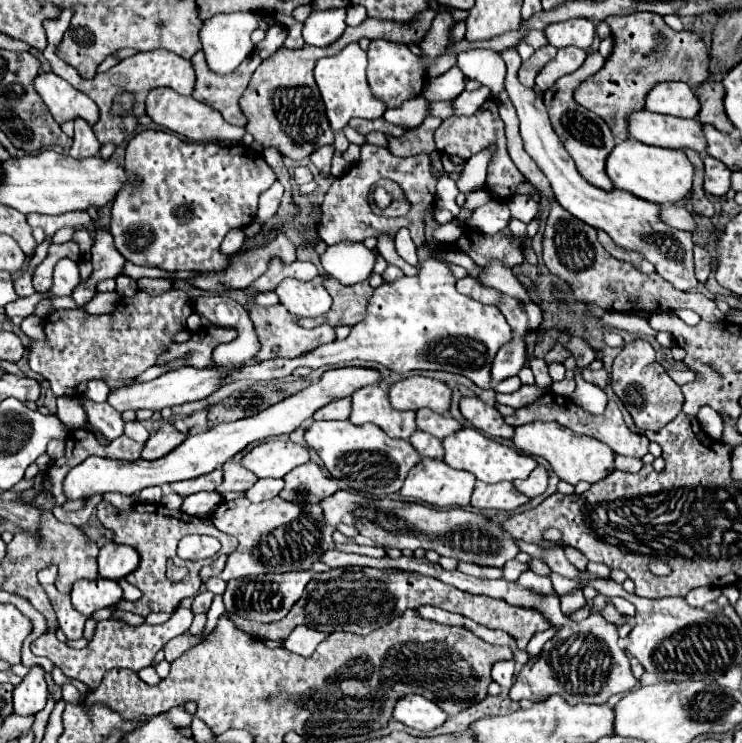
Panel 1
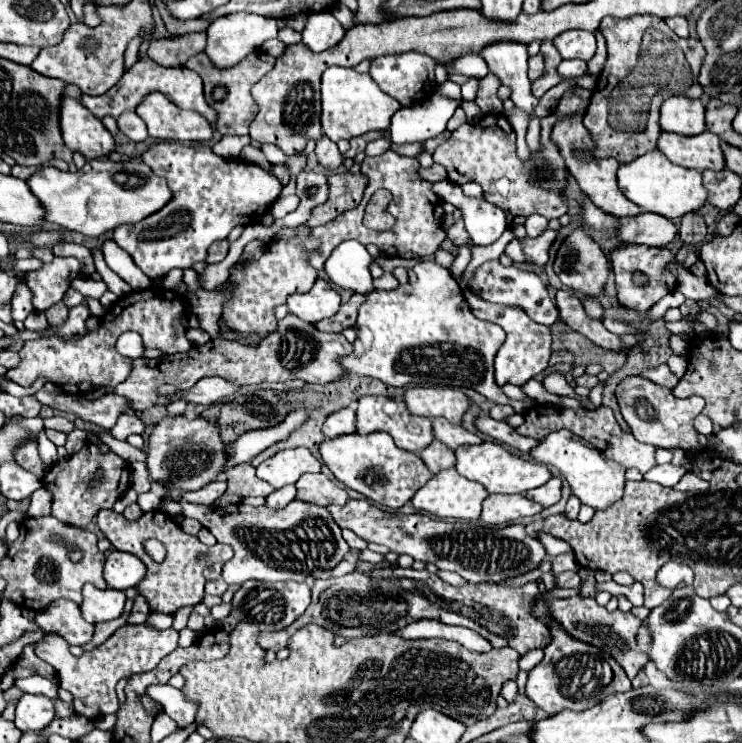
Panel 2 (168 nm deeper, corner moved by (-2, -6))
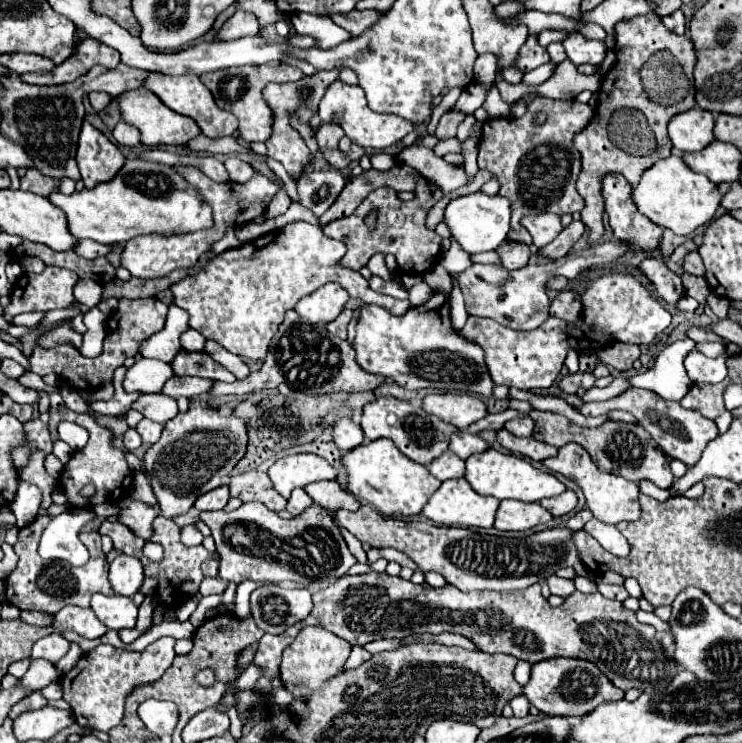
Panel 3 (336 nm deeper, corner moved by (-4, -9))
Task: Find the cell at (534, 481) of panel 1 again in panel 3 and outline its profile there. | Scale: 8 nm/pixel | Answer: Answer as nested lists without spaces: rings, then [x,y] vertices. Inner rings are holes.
[[[567,490],[555,498],[545,498],[543,502],[539,502],[543,508],[547,508],[553,516],[565,516],[569,512],[573,512],[573,508],[577,506],[577,494],[573,490]]]

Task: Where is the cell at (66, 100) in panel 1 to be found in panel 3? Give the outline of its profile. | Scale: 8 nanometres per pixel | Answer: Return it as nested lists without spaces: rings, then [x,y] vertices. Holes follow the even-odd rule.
[[[85,120],[79,136],[77,164],[85,188],[95,188],[99,182],[113,180],[125,164],[125,158],[121,150],[113,142],[109,142],[109,138],[103,132],[93,128]]]

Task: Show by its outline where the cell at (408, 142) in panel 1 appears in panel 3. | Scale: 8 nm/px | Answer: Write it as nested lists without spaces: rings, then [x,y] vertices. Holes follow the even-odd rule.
[[[457,110],[445,112],[445,114],[441,116],[441,120],[439,120],[439,126],[437,126],[435,136],[437,136],[439,140],[445,140],[445,138],[455,136],[457,126],[459,126],[463,120],[465,120],[465,114],[461,114],[461,112],[457,112]]]

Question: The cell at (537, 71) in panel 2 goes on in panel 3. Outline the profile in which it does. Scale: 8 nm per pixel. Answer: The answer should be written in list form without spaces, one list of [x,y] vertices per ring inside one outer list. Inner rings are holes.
[[[529,36],[527,42],[519,50],[519,56],[515,60],[515,66],[521,68],[523,72],[527,72],[527,70],[533,70],[535,66],[541,66],[547,60],[549,60],[549,54],[547,54],[545,48],[539,46],[537,36]]]

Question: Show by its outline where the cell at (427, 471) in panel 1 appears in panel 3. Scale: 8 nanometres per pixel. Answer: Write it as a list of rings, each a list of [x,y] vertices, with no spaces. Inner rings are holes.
[[[457,478],[441,484],[441,488],[423,508],[423,516],[433,520],[435,524],[453,524],[461,528],[491,528],[497,508],[497,498],[475,494],[465,478]]]

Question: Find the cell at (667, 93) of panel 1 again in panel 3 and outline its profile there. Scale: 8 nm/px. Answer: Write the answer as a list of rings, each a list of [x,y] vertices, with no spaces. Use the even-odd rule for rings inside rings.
[[[699,108],[677,114],[669,122],[669,138],[673,142],[673,148],[679,152],[699,152],[709,146],[715,140],[715,120],[715,114]]]

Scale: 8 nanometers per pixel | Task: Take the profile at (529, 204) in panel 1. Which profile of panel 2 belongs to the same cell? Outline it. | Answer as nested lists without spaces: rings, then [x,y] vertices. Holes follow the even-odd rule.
[[[533,213],[533,215],[529,215],[525,219],[525,229],[527,229],[529,237],[537,237],[537,235],[541,235],[541,231],[547,229],[547,219],[537,215],[537,213]]]

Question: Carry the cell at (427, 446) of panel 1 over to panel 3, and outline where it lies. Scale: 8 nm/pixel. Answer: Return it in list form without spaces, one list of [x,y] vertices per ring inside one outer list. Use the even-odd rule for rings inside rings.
[[[449,450],[443,452],[441,458],[435,460],[435,462],[431,462],[427,468],[441,482],[465,476],[465,462],[459,456],[455,456],[453,452],[449,452]]]

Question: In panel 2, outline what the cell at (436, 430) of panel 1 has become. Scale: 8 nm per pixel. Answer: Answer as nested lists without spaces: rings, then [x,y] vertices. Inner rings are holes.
[[[433,417],[431,423],[433,423],[433,435],[435,435],[435,439],[439,439],[441,443],[445,443],[449,449],[457,449],[459,445],[481,443],[481,439],[475,433],[463,429],[461,425],[453,425],[447,419]]]

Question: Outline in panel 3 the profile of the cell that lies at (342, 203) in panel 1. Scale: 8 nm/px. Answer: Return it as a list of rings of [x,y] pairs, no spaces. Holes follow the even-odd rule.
[[[418,178],[415,198],[409,202],[401,201],[398,196],[395,196],[395,190],[391,188],[379,188],[367,196],[357,210],[347,216],[347,218],[339,218],[333,220],[331,224],[327,224],[323,228],[323,232],[329,238],[337,238],[347,246],[347,254],[343,258],[343,266],[351,268],[351,270],[359,270],[367,264],[367,260],[375,254],[393,254],[397,260],[397,266],[403,274],[413,272],[413,274],[425,274],[427,270],[431,270],[437,262],[437,258],[441,256],[441,236],[437,236],[435,232],[425,228],[425,218],[427,218],[427,210],[443,196],[443,192],[439,188],[435,190],[425,190],[427,182],[424,178]],[[420,184],[420,189],[418,188]],[[423,186],[423,187],[421,187]],[[418,188],[418,189],[417,189]],[[369,212],[377,212],[377,224],[373,230],[369,230],[365,226],[365,216]]]

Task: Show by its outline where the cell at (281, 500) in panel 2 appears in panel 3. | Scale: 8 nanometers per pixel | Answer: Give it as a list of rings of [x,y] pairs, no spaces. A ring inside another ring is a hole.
[[[295,490],[295,492],[291,494],[289,502],[287,502],[287,510],[289,510],[293,516],[297,516],[297,514],[301,514],[305,508],[309,508],[311,504],[313,504],[313,500],[307,496],[305,490]]]

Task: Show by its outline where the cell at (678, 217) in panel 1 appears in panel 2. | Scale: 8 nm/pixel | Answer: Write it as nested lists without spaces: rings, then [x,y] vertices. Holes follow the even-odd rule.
[[[639,213],[635,217],[621,219],[621,235],[619,241],[625,243],[643,243],[649,247],[665,247],[677,235],[677,227],[673,221],[657,215],[657,213]]]

